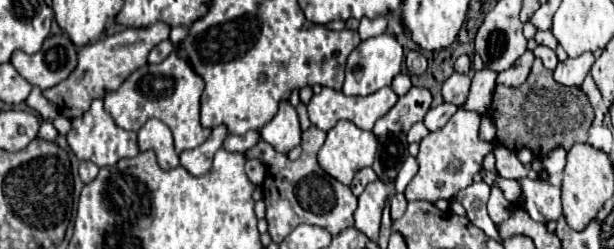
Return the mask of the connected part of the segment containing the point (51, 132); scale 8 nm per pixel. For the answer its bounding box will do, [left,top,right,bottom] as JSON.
[38,121,58,141]

